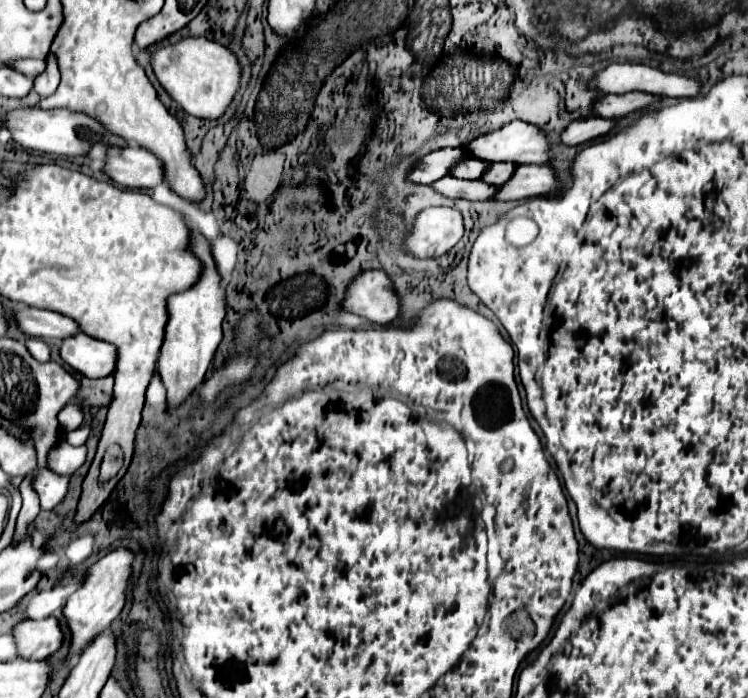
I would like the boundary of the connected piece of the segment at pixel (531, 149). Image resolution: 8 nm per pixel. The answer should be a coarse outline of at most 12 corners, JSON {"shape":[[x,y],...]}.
{"shape":[[523,121],[465,143],[491,163],[547,165],[547,133]]}

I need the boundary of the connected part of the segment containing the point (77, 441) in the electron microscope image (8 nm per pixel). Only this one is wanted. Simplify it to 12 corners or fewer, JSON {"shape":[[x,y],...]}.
{"shape":[[90,425],[68,432],[66,442],[83,445],[89,436]]}

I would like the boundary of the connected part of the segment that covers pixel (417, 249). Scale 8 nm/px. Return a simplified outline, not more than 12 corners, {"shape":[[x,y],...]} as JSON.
{"shape":[[429,207],[407,237],[415,257],[441,257],[465,233],[461,211]]}

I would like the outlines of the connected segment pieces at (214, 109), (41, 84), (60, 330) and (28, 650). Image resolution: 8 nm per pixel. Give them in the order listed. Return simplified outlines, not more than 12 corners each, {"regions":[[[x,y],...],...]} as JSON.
{"regions":[[[205,37],[155,51],[165,91],[217,121],[241,85],[237,55]],[[49,55],[45,73],[35,77],[35,91],[49,97],[59,87],[59,71]],[[23,307],[15,313],[31,337],[63,341],[81,333],[71,317]],[[55,617],[23,621],[13,637],[19,655],[45,659],[63,645]]]}

